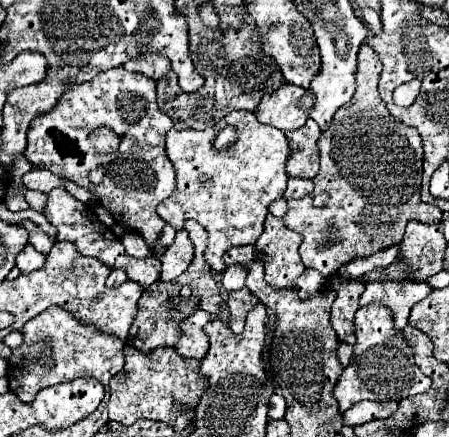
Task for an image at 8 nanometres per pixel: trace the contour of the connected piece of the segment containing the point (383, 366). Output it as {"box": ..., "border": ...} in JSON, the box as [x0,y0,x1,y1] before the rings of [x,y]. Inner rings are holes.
{"box":[333,301,431,411],"border":[[[373,301],[371,305],[359,307],[355,313],[355,335],[357,343],[353,345],[353,357],[349,367],[343,371],[337,387],[333,389],[339,409],[347,411],[351,405],[369,399],[369,401],[401,401],[419,393],[427,393],[431,379],[421,373],[413,361],[413,347],[407,343],[405,335],[395,329],[393,313],[387,305]]]}

